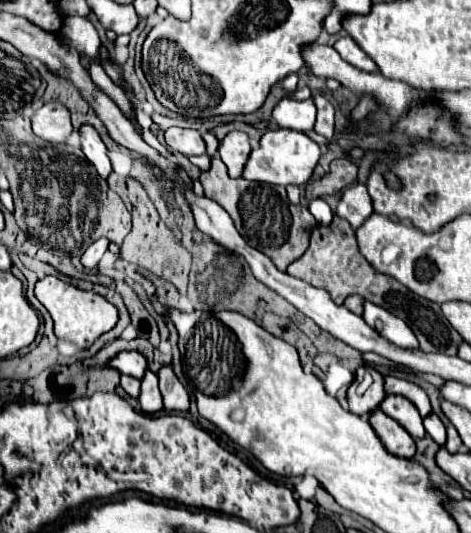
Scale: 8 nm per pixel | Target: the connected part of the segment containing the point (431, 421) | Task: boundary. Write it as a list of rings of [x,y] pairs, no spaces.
[[[430,413],[430,415],[424,419],[424,429],[426,429],[426,433],[428,433],[438,445],[444,447],[444,441],[446,441],[446,427],[444,427],[444,423],[440,421],[438,415]]]

